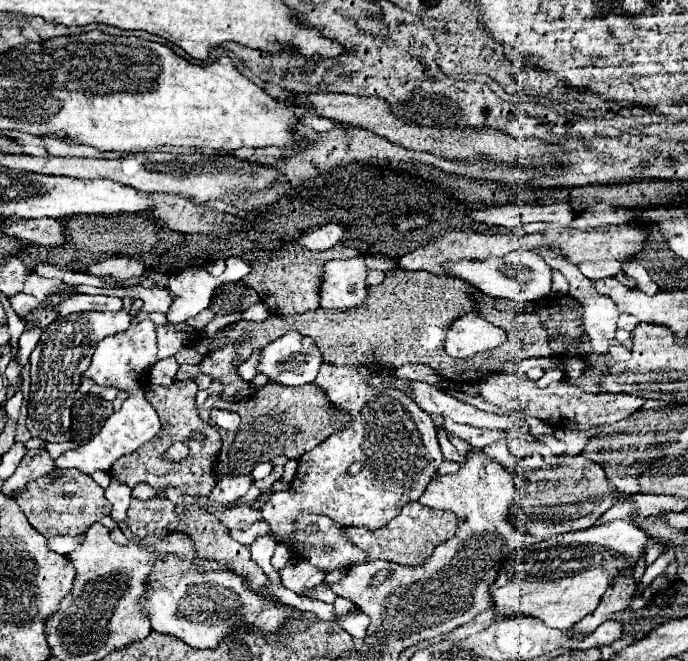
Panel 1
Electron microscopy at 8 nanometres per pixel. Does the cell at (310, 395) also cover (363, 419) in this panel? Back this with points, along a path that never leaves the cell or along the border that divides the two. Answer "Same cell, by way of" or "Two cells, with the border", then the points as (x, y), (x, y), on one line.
Two cells, with the border (331, 435), (349, 426), (353, 422), (353, 418), (348, 411), (343, 411), (341, 408), (334, 406), (328, 400), (326, 391), (314, 383)

